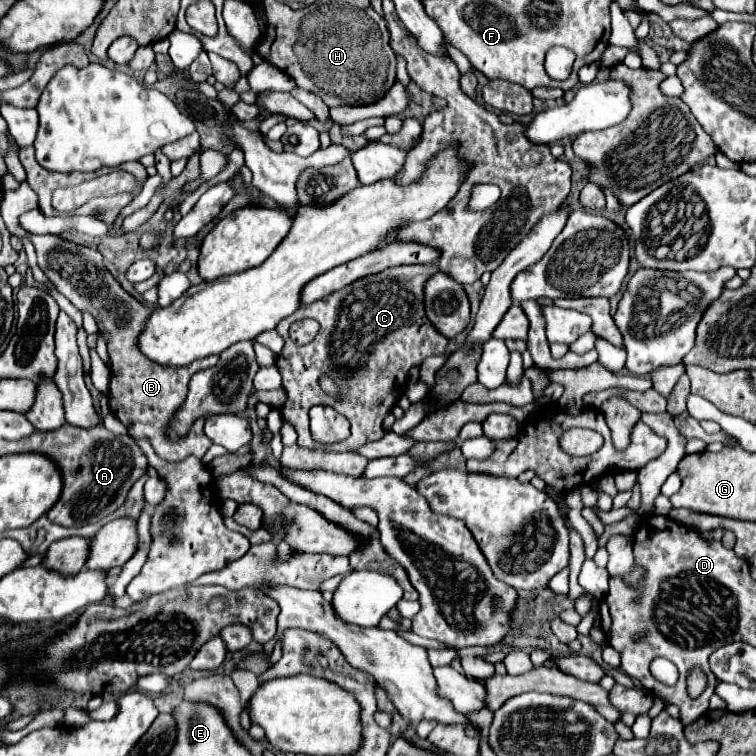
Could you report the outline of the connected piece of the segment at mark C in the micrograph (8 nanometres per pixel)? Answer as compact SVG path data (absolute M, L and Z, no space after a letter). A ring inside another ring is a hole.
M394 240L374 252L368 252L366 256L340 264L340 268L318 276L312 284L308 284L308 288L304 288L304 304L308 306L300 306L300 312L294 312L276 326L278 334L286 340L284 350L276 358L276 368L282 374L282 384L288 394L282 416L296 428L298 444L304 444L306 448L350 452L352 448L360 448L362 444L384 436L382 420L398 402L398 396L406 392L408 370L422 364L426 356L444 354L448 346L448 338L440 336L424 312L424 284L438 272L438 266L432 264L438 262L438 258L438 248L414 240ZM372 272L380 274L368 276ZM304 318L318 320L320 332L310 344L296 348L296 342L288 336L288 328L292 322ZM322 374L328 374L336 382L340 398L324 394L320 388ZM314 404L326 404L344 414L350 420L352 434L336 444L318 444L312 440L308 410Z

